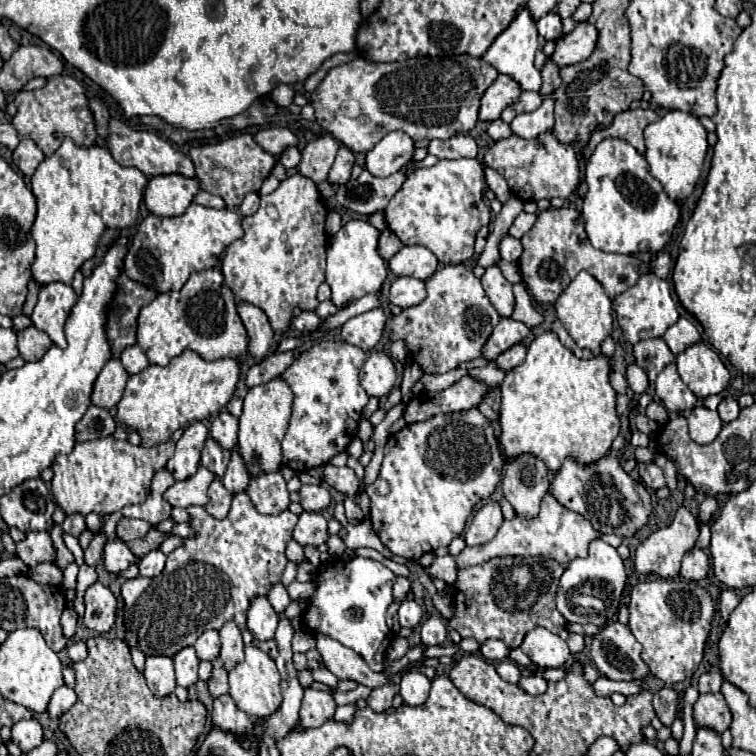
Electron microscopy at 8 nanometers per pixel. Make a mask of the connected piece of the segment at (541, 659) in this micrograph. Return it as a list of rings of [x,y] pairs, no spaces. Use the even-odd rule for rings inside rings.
[[[534,628],[522,642],[522,652],[542,668],[562,668],[570,660],[568,644],[546,628]]]

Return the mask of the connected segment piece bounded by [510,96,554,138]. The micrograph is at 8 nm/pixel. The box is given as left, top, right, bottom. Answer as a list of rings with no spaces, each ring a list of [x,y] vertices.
[[[544,96],[544,102],[538,110],[528,114],[518,114],[512,122],[512,132],[522,138],[536,138],[542,132],[554,128],[554,98]]]

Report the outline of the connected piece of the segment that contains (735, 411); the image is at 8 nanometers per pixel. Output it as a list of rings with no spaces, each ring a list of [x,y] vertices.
[[[728,396],[728,398],[724,398],[722,402],[720,402],[720,406],[718,406],[718,414],[720,414],[720,418],[722,418],[722,422],[732,422],[732,420],[736,420],[738,418],[738,414],[740,414],[740,406],[738,406],[738,402],[732,398],[732,396]]]

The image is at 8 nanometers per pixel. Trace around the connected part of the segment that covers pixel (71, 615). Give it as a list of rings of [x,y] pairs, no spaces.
[[[66,608],[64,614],[62,614],[62,628],[64,628],[64,636],[66,638],[72,638],[74,632],[76,632],[76,620],[78,620],[78,614],[74,608]]]

